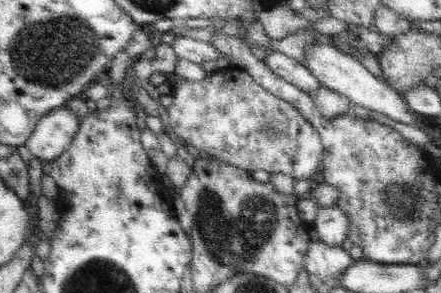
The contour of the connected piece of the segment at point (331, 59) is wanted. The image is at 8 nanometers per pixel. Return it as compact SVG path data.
M318 42L310 44L305 51L303 64L318 79L320 85L342 93L342 95L350 98L354 105L365 107L370 111L378 111L393 120L408 125L417 125L425 131L424 124L416 118L416 114L408 109L402 95L391 89L381 79L376 79L360 61L344 52L340 52L336 46Z

